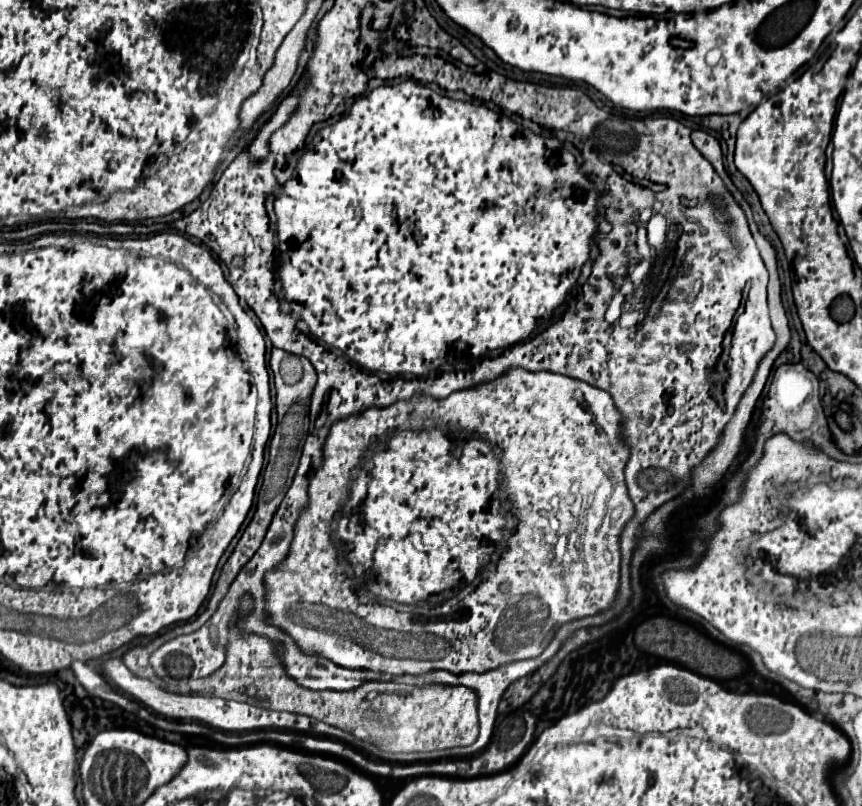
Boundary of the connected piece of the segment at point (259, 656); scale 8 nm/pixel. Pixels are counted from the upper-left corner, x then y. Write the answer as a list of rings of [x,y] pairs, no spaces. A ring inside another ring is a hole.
[[[240,618],[236,620],[236,626],[232,626],[232,634],[228,634],[224,668],[216,670],[210,680],[202,682],[202,694],[240,700],[272,710],[306,714],[350,732],[364,742],[372,742],[376,748],[386,752],[430,752],[470,746],[476,742],[476,734],[480,732],[480,722],[476,718],[476,692],[472,692],[472,688],[428,684],[422,688],[414,686],[408,694],[408,684],[364,682],[364,686],[348,692],[308,690],[286,676],[282,664],[282,644],[260,634],[246,634],[240,630]],[[242,668],[246,668],[246,678],[242,676]],[[258,674],[282,676],[264,676],[264,684],[260,686]]]

